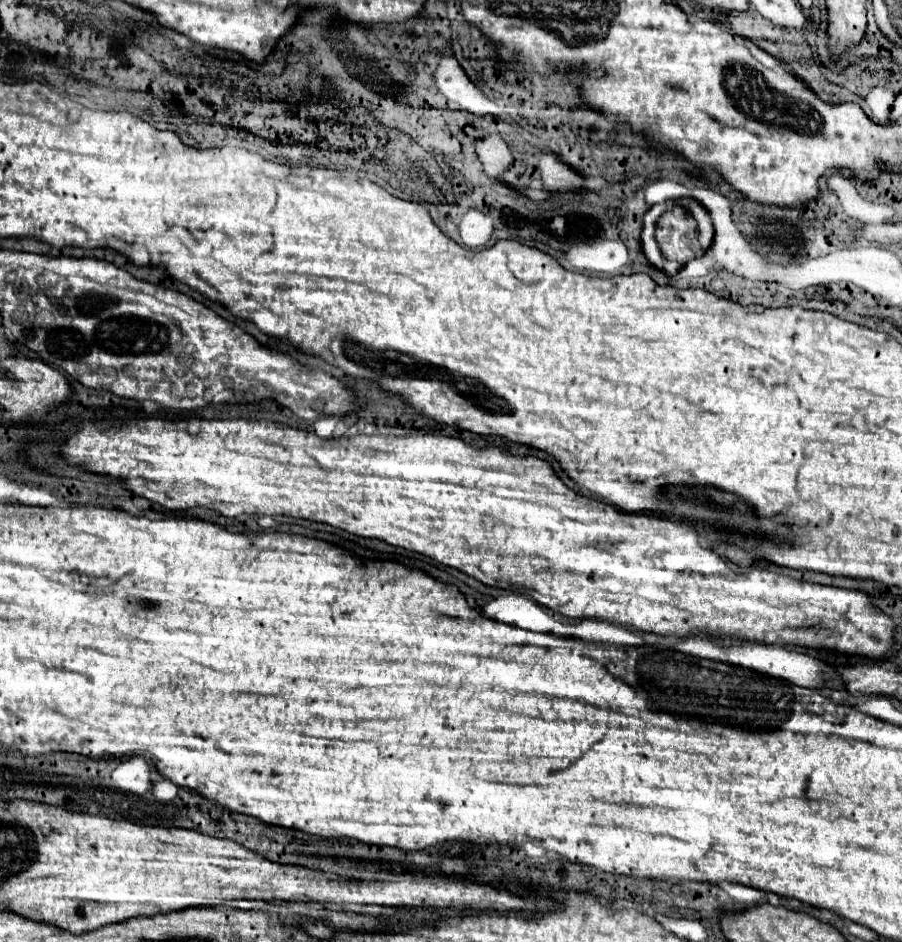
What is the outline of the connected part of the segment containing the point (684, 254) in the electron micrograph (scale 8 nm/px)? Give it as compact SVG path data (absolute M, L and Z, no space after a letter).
M675 205L661 215L655 229L655 239L663 257L681 265L691 261L701 251L697 241L697 221L681 205Z

